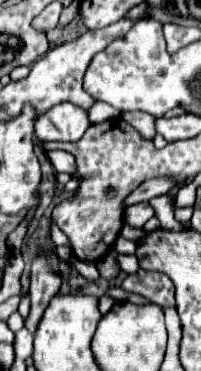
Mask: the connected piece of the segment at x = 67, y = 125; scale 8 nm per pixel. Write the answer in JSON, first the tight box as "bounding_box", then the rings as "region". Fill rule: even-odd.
{"bounding_box":[35,102,89,142],"region":[[[65,102],[39,116],[35,122],[35,136],[41,142],[77,142],[89,126],[87,112]]]}

